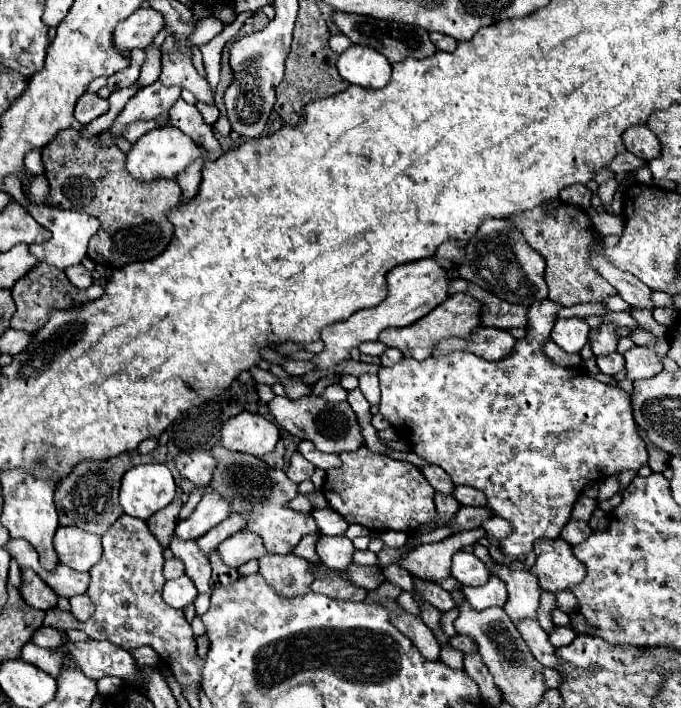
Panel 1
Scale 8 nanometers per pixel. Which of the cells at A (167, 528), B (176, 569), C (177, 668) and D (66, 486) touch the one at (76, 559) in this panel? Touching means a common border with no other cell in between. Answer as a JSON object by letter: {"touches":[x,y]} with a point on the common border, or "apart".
{"A":"apart","B":"apart","C":{"touches":[101,554]},"D":{"touches":[81,529]}}

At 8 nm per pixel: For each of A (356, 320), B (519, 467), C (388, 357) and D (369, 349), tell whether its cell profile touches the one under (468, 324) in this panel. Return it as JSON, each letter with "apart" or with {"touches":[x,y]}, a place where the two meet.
{"A":{"touches":[414,321]},"B":{"touches":[416,359]},"C":{"touches":[397,349]},"D":{"touches":[383,343]}}

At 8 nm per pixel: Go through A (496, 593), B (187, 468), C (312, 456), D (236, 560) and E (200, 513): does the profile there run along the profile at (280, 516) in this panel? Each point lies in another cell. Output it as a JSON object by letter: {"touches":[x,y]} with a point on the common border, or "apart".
{"A":"apart","B":{"touches":[215,466]},"C":"apart","D":{"touches":[260,536]},"E":{"touches":[221,496]}}

